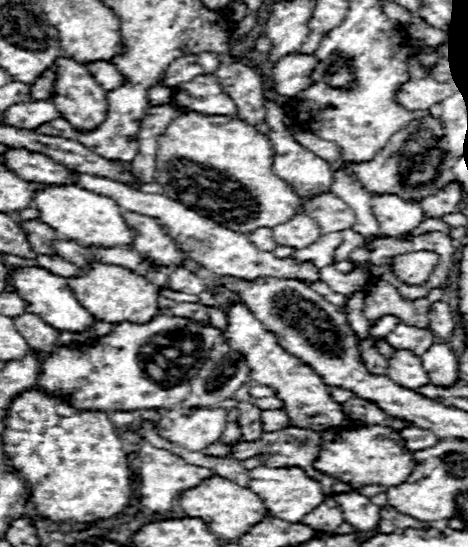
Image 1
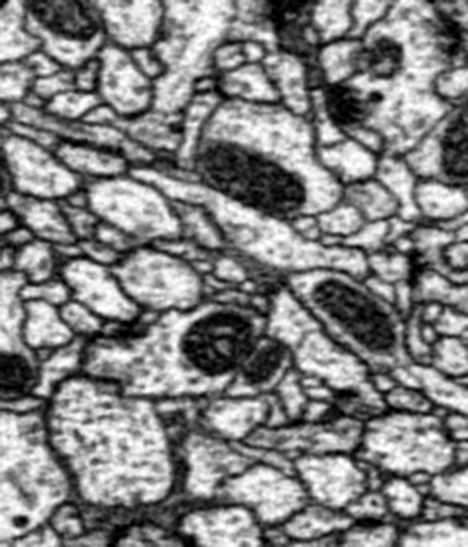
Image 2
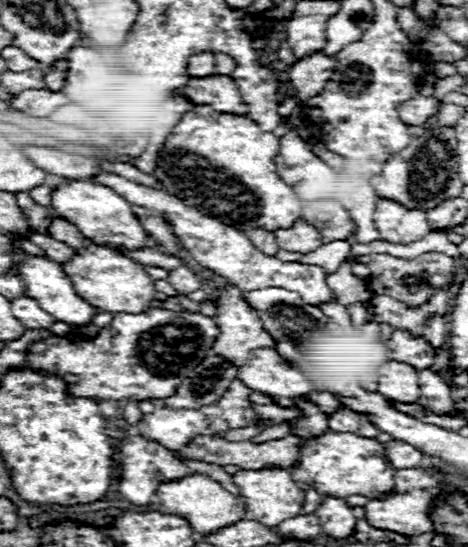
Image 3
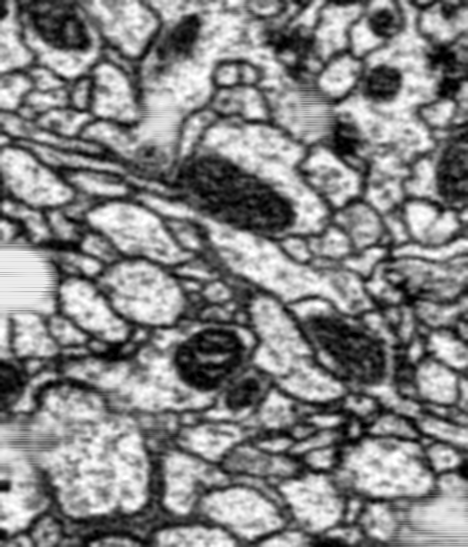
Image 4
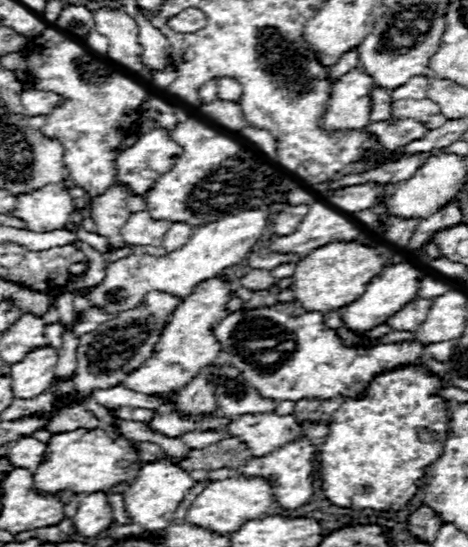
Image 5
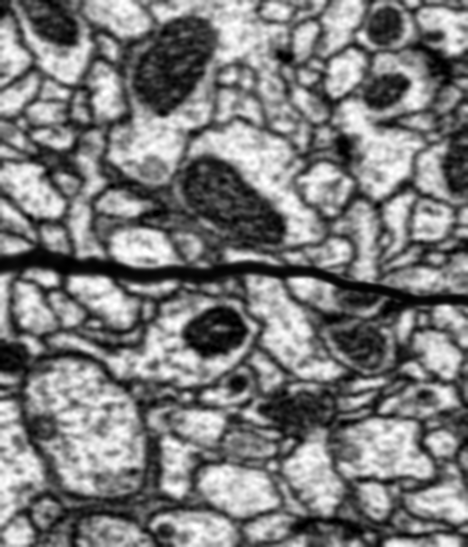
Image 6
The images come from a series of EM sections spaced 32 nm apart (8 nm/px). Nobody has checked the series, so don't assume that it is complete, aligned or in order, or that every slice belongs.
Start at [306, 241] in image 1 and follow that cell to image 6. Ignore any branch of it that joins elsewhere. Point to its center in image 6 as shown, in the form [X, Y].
[334, 251]

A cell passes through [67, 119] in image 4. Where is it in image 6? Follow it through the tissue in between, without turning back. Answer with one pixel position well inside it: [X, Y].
[56, 138]

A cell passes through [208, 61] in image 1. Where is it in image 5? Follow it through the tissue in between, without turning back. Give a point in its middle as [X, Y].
[207, 93]

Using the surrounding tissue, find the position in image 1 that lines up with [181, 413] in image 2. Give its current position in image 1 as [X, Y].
[136, 423]

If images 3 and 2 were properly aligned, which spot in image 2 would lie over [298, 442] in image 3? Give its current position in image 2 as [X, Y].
[357, 423]

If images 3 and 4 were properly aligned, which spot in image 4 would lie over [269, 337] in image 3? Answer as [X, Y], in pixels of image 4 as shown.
[305, 346]

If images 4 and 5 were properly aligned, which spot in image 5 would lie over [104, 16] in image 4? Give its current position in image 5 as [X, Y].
[357, 25]

